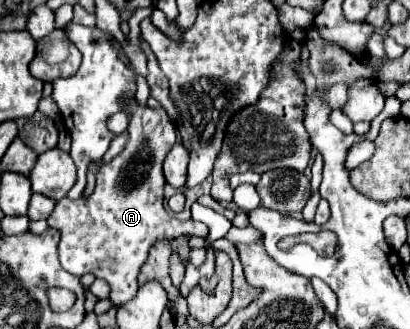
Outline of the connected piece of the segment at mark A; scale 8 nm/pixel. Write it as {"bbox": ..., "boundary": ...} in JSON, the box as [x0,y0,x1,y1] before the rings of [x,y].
{"bbox":[47,98,209,306],"boundary":[[[135,98],[125,102],[131,114],[129,142],[125,150],[105,164],[97,174],[95,192],[89,198],[61,198],[47,218],[49,228],[59,230],[59,260],[75,276],[91,273],[111,286],[113,306],[129,302],[137,294],[137,274],[147,260],[149,248],[161,238],[199,236],[207,238],[209,228],[197,220],[177,220],[163,206],[163,160],[177,140],[177,128],[163,108],[139,106]]]}

